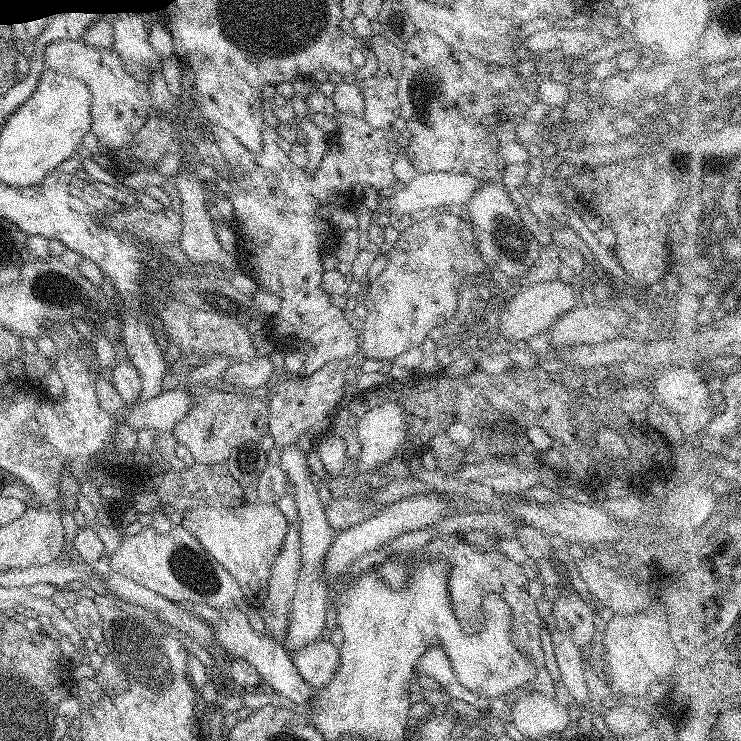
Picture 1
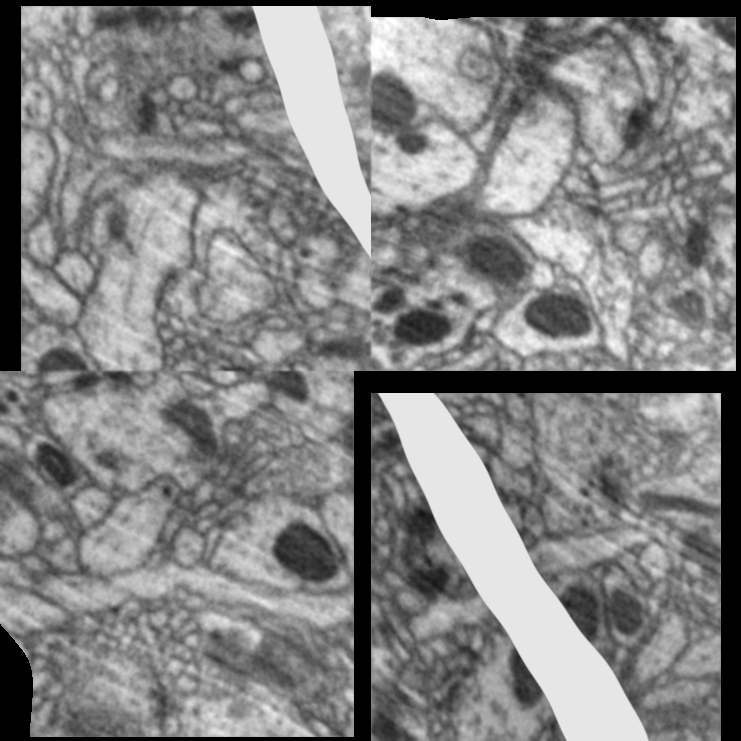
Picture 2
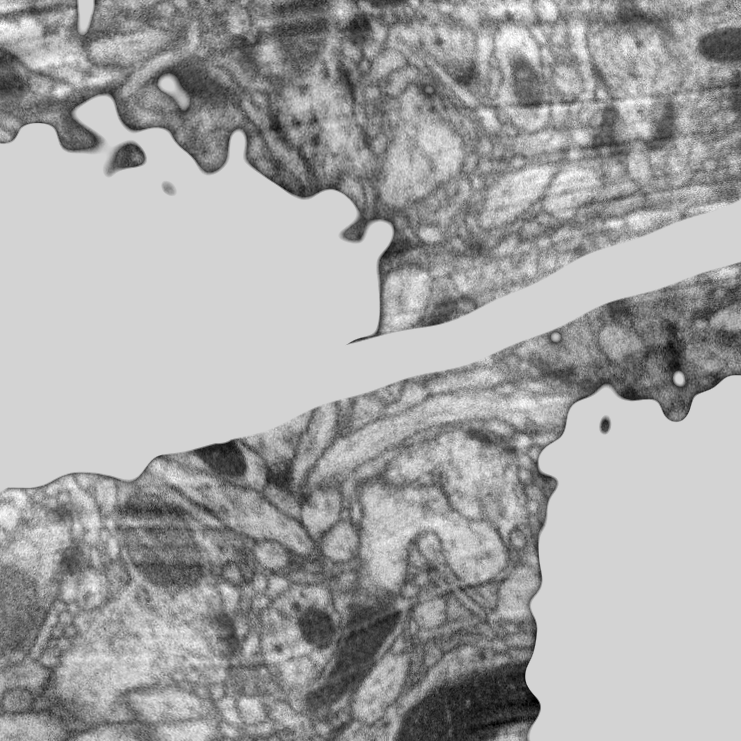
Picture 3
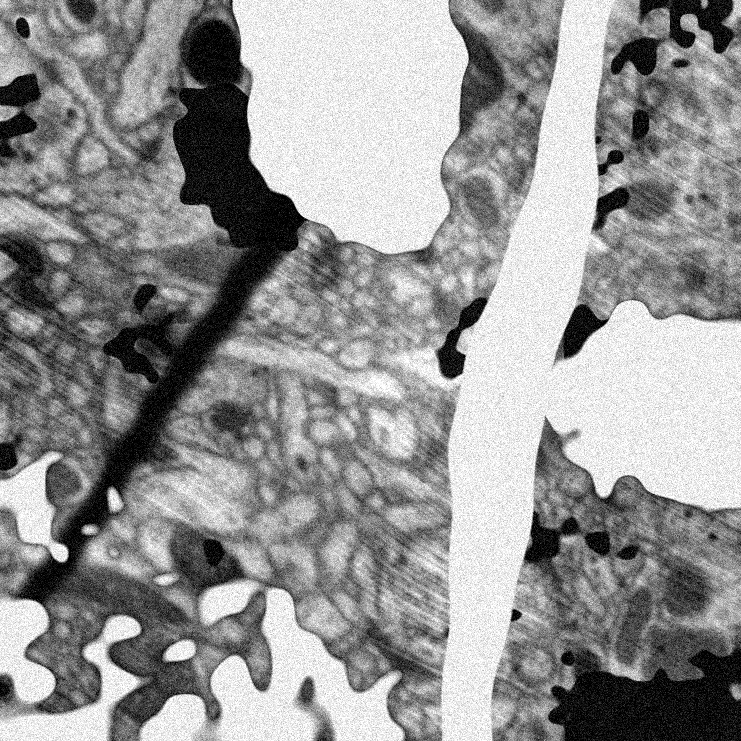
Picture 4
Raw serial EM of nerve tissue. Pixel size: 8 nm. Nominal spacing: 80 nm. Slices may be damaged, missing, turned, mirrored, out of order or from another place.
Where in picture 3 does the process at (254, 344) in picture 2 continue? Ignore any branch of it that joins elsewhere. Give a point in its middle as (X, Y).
(524, 596)

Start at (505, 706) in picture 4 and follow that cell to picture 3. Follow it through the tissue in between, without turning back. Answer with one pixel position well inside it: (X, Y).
(428, 611)

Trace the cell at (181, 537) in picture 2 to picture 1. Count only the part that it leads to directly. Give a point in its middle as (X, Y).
(87, 543)

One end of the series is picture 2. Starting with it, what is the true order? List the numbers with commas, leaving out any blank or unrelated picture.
2, 1, 3, 4

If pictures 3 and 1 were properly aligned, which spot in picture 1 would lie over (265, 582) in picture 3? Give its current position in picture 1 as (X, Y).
(242, 700)

